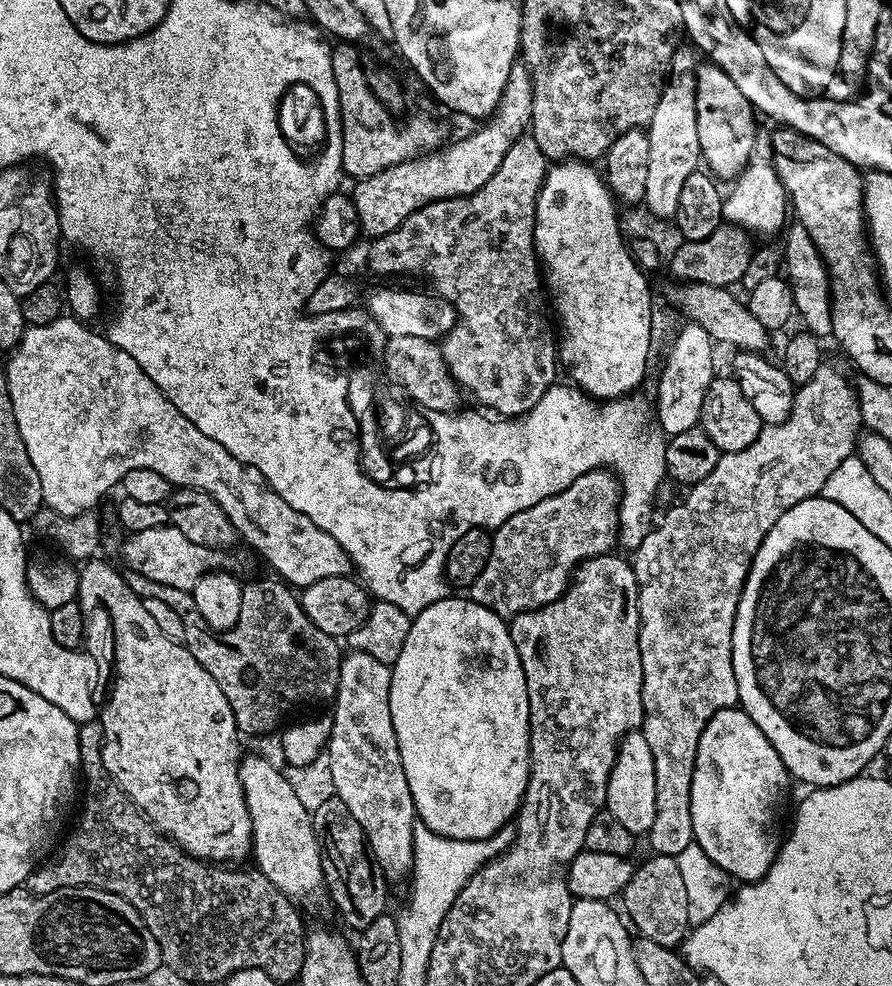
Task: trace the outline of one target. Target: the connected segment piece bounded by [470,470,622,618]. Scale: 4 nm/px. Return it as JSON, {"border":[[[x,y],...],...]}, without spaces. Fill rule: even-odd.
{"border":[[[597,470],[582,474],[582,478],[566,486],[566,490],[545,500],[540,499],[538,506],[530,506],[514,513],[506,522],[502,522],[500,528],[492,532],[490,562],[486,562],[486,570],[482,570],[482,574],[478,574],[478,578],[472,583],[470,599],[505,618],[554,603],[567,592],[576,569],[585,560],[595,556],[607,556],[615,549],[612,547],[617,547],[621,495],[622,485],[619,479],[611,471]]]}

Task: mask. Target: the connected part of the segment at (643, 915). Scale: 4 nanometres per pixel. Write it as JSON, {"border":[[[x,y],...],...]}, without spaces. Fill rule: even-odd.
{"border":[[[675,856],[651,857],[652,861],[644,869],[633,875],[632,881],[624,887],[622,901],[623,911],[628,911],[627,919],[631,927],[640,931],[639,935],[646,940],[653,940],[662,946],[675,949],[683,945],[684,937],[690,931],[688,923],[688,903],[686,902],[686,885],[682,873],[678,870]]]}

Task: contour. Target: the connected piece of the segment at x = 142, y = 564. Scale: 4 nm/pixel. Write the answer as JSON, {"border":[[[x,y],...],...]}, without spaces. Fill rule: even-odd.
{"border":[[[171,526],[131,533],[123,541],[123,552],[124,560],[129,564],[127,567],[131,571],[150,578],[150,582],[162,582],[166,586],[174,586],[183,592],[191,590],[199,582],[200,577],[213,571],[214,568],[214,564],[212,564],[213,549],[203,548],[190,542],[190,538],[186,538],[186,534],[182,534],[182,530]]]}

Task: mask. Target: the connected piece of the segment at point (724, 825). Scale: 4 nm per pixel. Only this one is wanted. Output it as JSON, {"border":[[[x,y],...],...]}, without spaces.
{"border":[[[719,708],[714,713],[702,730],[698,742],[690,804],[694,843],[706,850],[706,858],[710,858],[710,862],[718,862],[718,866],[722,866],[725,877],[733,881],[736,879],[736,882],[755,884],[771,872],[782,843],[782,832],[776,829],[775,808],[776,804],[784,800],[788,780],[790,781],[790,773],[778,750],[774,750],[766,734],[758,730],[755,720],[749,718],[743,708]]]}

